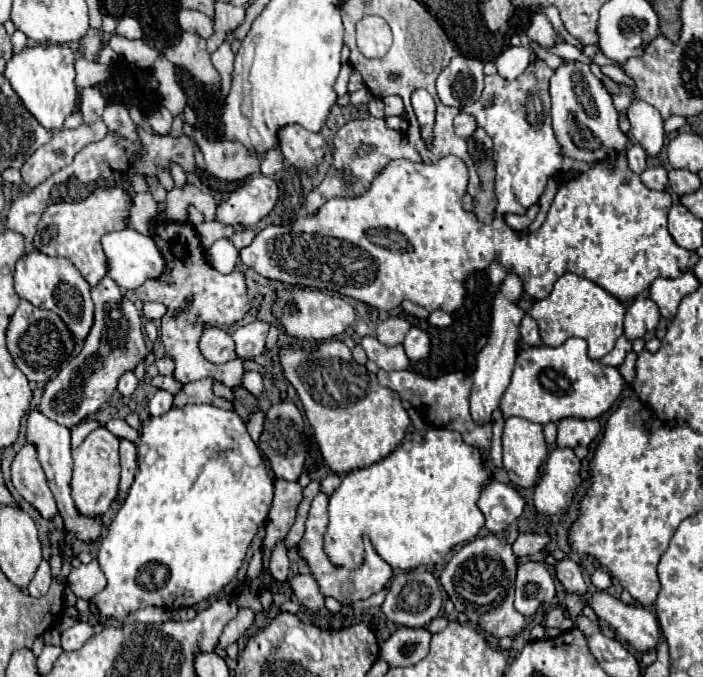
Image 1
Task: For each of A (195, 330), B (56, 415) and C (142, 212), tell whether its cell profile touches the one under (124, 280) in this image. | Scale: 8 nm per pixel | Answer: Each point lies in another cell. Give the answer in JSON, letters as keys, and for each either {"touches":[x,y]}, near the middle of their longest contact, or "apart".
{"A":{"touches":[162,260]},"B":{"touches":[116,283]},"C":{"touches":[136,229]}}

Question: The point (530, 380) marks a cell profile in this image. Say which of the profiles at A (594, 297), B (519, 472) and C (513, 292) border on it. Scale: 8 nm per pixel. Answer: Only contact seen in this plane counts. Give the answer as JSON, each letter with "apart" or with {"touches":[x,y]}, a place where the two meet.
{"A":{"touches":[569,338]},"B":{"touches":[526,419]},"C":{"touches":[510,377]}}

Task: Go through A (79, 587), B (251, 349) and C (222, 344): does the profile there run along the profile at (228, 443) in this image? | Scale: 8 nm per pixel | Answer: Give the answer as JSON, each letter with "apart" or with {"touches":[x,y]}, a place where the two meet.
{"A":{"touches":[104,576]},"B":"apart","C":"apart"}

